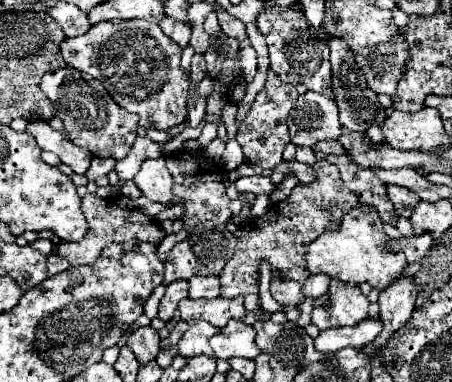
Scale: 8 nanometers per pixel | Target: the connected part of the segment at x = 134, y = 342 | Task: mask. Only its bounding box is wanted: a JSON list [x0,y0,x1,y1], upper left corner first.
[126,326,160,364]

